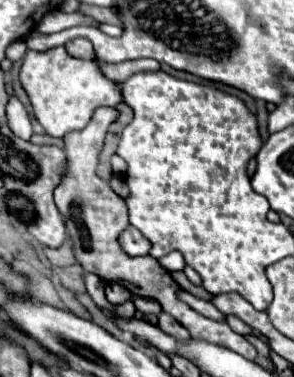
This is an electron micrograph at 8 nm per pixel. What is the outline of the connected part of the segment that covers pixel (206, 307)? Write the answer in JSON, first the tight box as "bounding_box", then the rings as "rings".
{"bounding_box":[180,291,226,323],"rings":[[[180,291],[180,299],[182,301],[186,301],[190,307],[194,307],[198,313],[202,313],[204,317],[208,317],[208,319],[214,319],[214,321],[224,321],[226,323],[226,315],[222,315],[218,309],[214,309],[214,303],[210,303],[210,301],[202,301],[202,299],[196,299],[196,297],[192,297],[188,291]]]}

